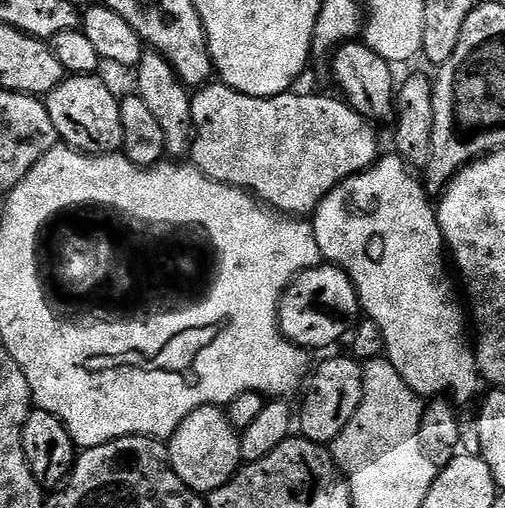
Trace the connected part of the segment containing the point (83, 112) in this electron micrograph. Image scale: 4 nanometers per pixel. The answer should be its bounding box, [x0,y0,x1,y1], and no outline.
[46,75,124,155]

